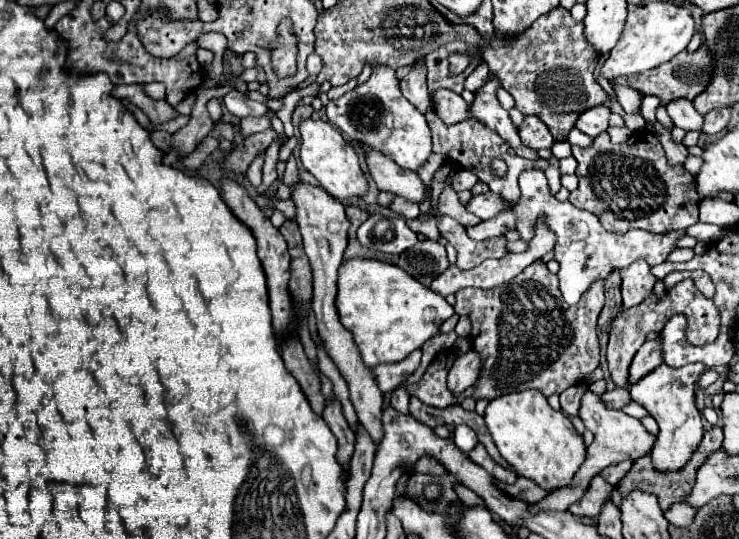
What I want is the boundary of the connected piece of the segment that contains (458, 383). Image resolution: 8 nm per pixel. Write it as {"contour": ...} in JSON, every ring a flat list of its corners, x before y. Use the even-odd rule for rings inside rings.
{"contour":[[470,350,464,356,458,356,448,372,448,390,452,394,462,394,466,388,470,388,480,372,480,356]]}

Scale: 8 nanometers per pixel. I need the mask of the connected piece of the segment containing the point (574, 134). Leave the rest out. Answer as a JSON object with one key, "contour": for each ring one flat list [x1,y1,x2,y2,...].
{"contour":[[572,128,572,132,568,134,568,142,570,142,572,146,590,146,590,144,594,142,594,138,590,138,590,136,586,136,586,134,580,134,577,128]]}

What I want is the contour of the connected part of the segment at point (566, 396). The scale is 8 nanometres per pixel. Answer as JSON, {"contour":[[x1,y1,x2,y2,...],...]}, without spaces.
{"contour":[[586,382,574,385,566,389,560,394,560,406,562,406,562,412,566,414,576,414,578,412,578,406,580,406,581,398,583,394,588,390,588,384]]}

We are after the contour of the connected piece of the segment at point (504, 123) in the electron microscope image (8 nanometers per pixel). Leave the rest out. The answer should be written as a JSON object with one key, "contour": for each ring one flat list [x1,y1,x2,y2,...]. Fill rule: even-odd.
{"contour":[[492,74,490,80,480,88,476,90,476,98,474,98,474,104,472,104,472,116,484,124,486,128,494,130,498,136,502,136,510,148,514,148,514,152,522,158,530,158,530,160,536,160,538,154,524,146,520,136,518,136,518,130,514,128,514,124,510,122,510,116,508,116,508,110,502,108,502,104,498,102,496,98,496,92,500,88,500,82,498,82,498,76]]}

